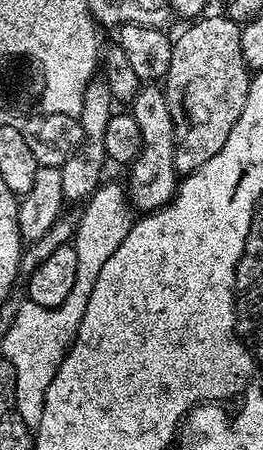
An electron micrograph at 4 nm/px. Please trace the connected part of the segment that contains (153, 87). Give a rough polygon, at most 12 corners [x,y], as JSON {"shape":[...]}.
{"shape":[[143,83],[132,105],[140,154],[124,180],[130,207],[166,207],[180,183],[165,91]]}

